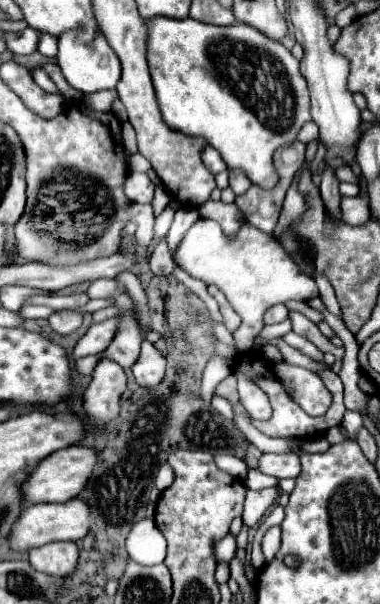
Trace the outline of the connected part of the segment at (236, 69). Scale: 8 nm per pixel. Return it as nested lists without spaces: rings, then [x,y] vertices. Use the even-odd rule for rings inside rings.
[[[188,19],[146,21],[148,27],[148,65],[150,77],[164,123],[178,133],[204,139],[224,159],[228,169],[240,169],[246,177],[262,187],[272,189],[278,183],[274,167],[274,151],[282,145],[294,143],[298,131],[310,117],[310,91],[298,69],[298,59],[280,43],[268,41],[260,31],[248,25],[216,27]]]

